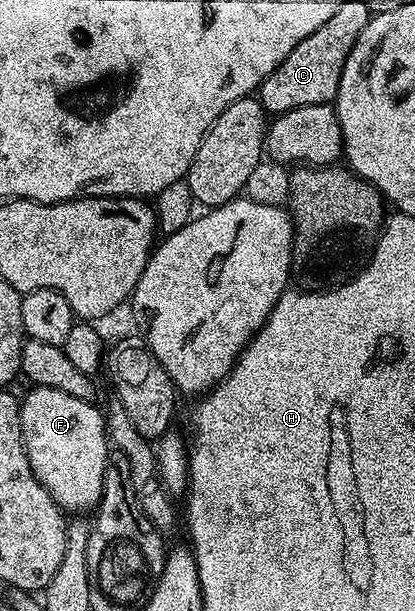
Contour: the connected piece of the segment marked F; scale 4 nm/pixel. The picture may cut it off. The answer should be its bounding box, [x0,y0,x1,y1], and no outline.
[19,386,109,512]

